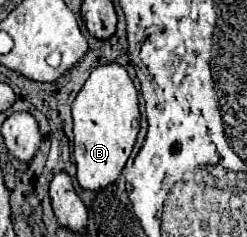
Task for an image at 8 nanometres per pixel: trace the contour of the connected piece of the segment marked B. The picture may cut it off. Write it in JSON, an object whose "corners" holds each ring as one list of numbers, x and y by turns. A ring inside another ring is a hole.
{"corners":[[104,64,92,70,72,104,72,118,78,184,84,190,100,190,114,184,134,148,140,130,138,92,126,68,120,64]]}

